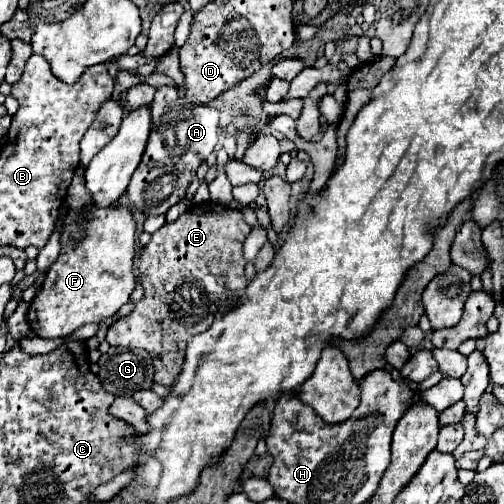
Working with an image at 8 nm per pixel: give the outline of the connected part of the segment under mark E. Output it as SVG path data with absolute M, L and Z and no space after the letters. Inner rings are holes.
M214 201L194 205L178 221L152 233L138 265L144 297L128 317L108 327L106 341L114 347L146 349L154 361L154 381L170 387L182 369L190 337L212 325L220 299L246 289L242 245L248 233L250 225L240 211Z

